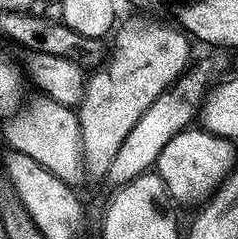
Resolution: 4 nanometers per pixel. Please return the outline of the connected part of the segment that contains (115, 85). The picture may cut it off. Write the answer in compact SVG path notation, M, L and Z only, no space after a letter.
M134 19L121 27L113 32L114 47L112 43L108 58L85 80L82 100L76 106L83 141L82 165L87 176L98 180L108 173L112 157L141 115L173 86L190 59L191 40L177 26Z

